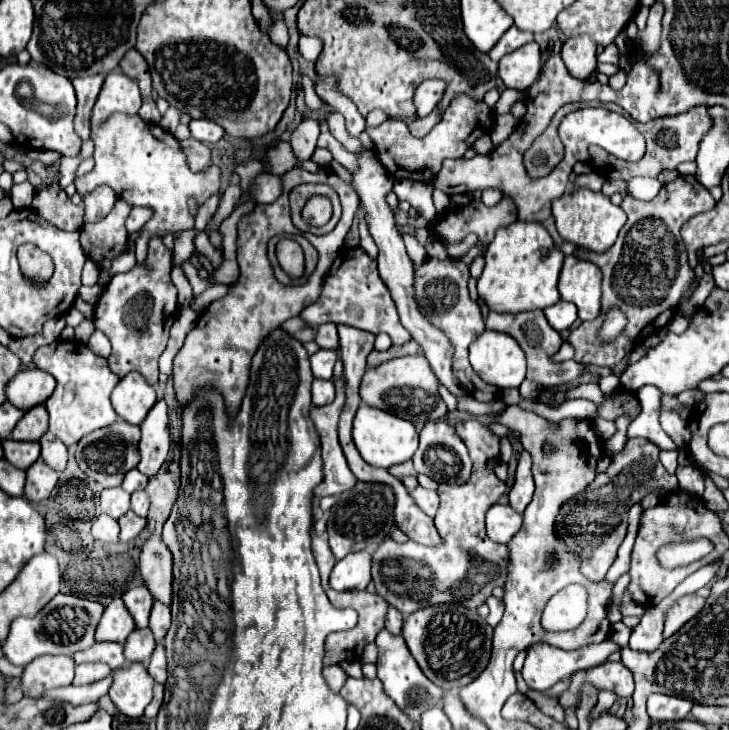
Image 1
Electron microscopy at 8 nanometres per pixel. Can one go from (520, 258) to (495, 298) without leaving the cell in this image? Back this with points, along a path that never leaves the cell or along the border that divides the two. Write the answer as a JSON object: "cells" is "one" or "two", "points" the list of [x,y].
{"cells":"one","points":[[500,294]]}

